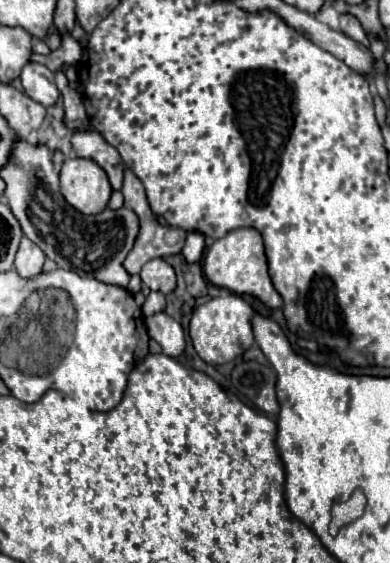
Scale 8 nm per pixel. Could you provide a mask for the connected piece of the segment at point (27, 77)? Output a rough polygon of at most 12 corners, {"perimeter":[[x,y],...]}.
{"perimeter":[[28,62],[20,78],[26,94],[52,106],[60,92],[54,72]]}

